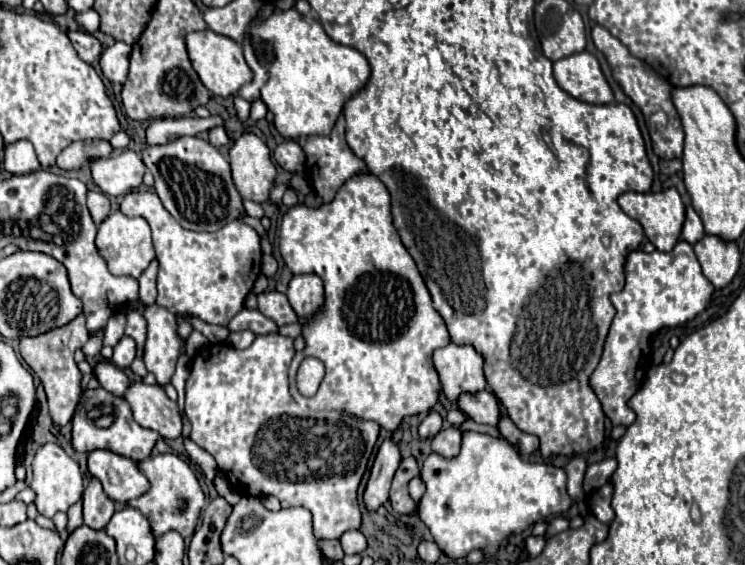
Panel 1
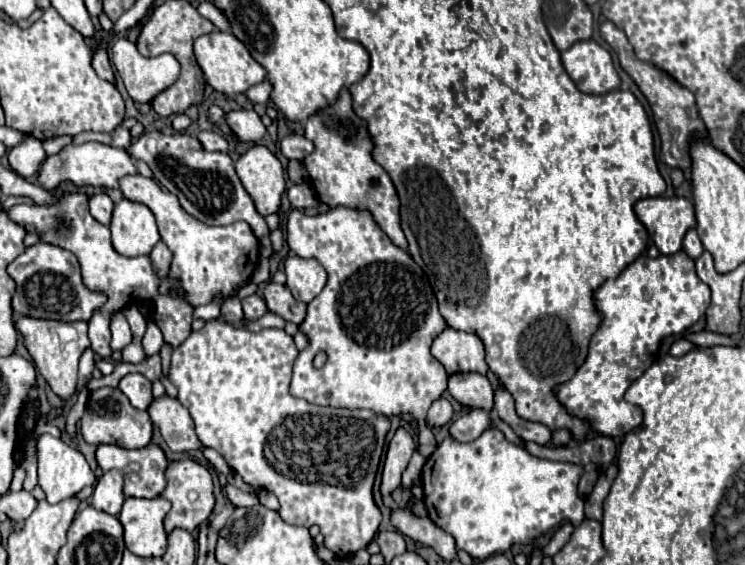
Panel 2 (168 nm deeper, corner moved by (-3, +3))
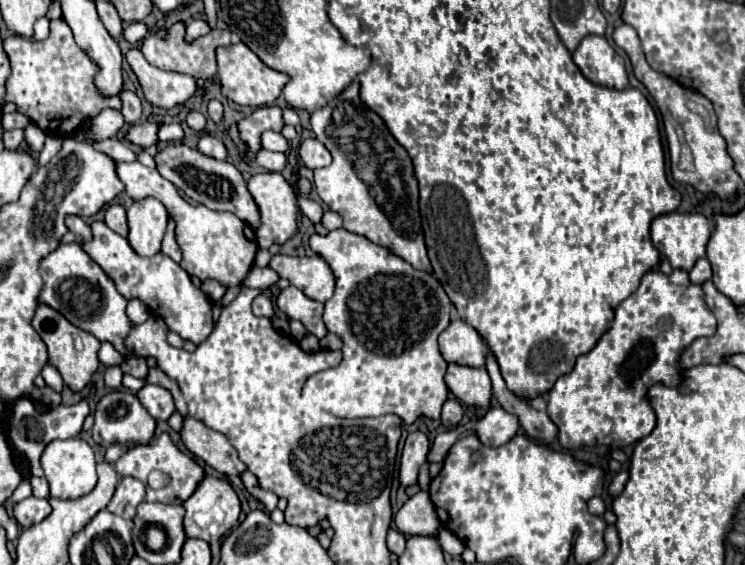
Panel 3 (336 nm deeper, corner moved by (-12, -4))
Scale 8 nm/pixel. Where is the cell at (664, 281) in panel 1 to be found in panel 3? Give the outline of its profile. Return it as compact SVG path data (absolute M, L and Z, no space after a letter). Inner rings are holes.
M650 270L644 274L638 290L628 296L618 308L612 320L610 330L600 338L594 350L582 354L572 372L564 374L556 380L552 390L548 392L548 416L558 428L558 442L562 448L572 450L576 446L630 446L640 438L648 436L654 430L654 410L648 400L648 390L656 384L678 386L684 376L684 368L680 364L680 354L702 336L712 336L716 332L716 318L704 302L704 292L700 286L688 280L686 270L674 270L670 276L660 270Z

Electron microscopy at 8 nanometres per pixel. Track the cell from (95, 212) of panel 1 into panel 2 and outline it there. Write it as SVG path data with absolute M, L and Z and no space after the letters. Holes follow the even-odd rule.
M97 193L89 199L89 207L91 207L91 215L103 223L103 225L109 225L111 221L111 211L113 211L113 201L109 199L109 195L105 193Z

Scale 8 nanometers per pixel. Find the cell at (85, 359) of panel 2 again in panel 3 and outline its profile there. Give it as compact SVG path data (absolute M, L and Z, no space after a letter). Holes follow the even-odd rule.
M20 398L12 404L12 410L10 410L10 418L8 418L8 440L10 444L20 450L26 458L28 458L30 472L32 476L42 476L42 466L40 466L40 454L44 452L46 444L56 440L56 438L74 438L82 432L82 424L84 424L84 418L88 416L90 408L86 402L80 402L76 406L56 406L44 414L40 414L36 408L34 408L34 402L30 398Z

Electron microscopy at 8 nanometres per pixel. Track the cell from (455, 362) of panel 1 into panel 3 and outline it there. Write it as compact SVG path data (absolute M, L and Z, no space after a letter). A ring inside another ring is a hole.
M460 318L452 320L450 326L440 334L438 346L446 362L472 368L482 368L486 362L488 348L484 340L470 324L466 324Z

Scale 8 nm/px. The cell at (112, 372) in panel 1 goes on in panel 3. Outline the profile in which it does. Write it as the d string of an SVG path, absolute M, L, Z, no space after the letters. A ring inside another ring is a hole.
M146 384L136 396L142 402L142 406L148 410L148 414L156 420L168 420L176 410L172 394L162 386Z

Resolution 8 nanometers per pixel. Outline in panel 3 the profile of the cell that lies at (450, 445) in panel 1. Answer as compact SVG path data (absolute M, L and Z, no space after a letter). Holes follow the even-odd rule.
M500 406L490 408L488 414L480 422L474 424L474 432L478 434L478 438L486 446L502 446L502 444L506 444L516 436L518 430L520 430L518 416L506 412Z

